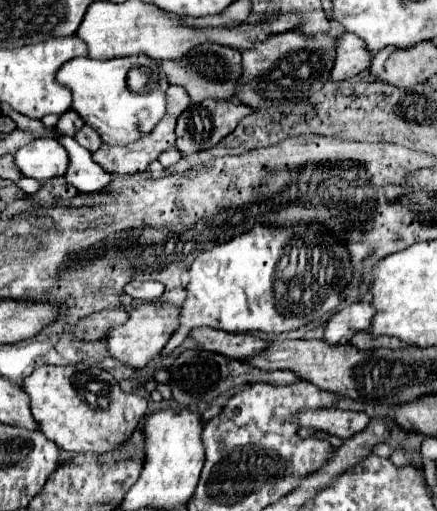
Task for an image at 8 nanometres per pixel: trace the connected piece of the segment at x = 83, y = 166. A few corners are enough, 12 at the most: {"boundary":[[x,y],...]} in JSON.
{"boundary":[[72,137],[58,141],[70,155],[64,177],[80,193],[96,193],[112,181],[92,153]]}

